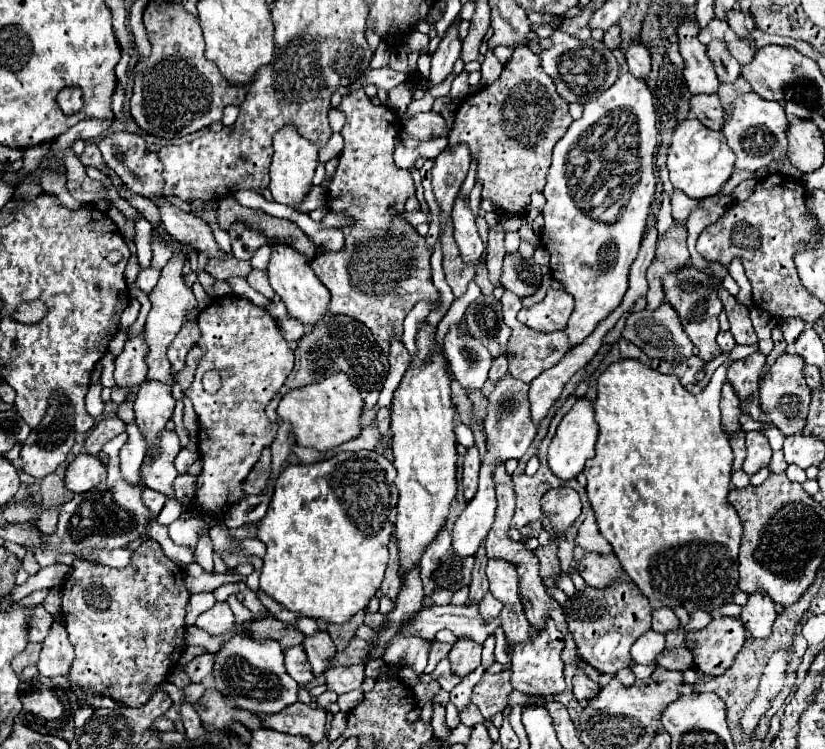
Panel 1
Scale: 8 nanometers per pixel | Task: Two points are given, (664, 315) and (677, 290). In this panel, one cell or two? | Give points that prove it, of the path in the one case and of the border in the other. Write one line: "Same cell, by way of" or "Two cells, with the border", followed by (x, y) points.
Two cells, with the border (665, 301), (671, 304), (677, 311), (683, 330), (685, 330), (691, 342), (695, 345), (696, 355)

